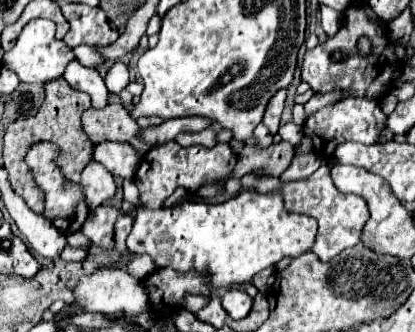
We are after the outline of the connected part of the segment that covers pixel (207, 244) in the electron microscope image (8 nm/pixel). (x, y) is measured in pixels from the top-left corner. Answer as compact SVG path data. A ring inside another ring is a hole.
M243 190L223 204L181 202L173 208L137 210L137 220L127 236L127 248L149 254L157 268L209 270L213 290L249 282L257 272L275 266L283 258L297 258L311 250L317 236L317 220L287 212L279 192L259 194Z

